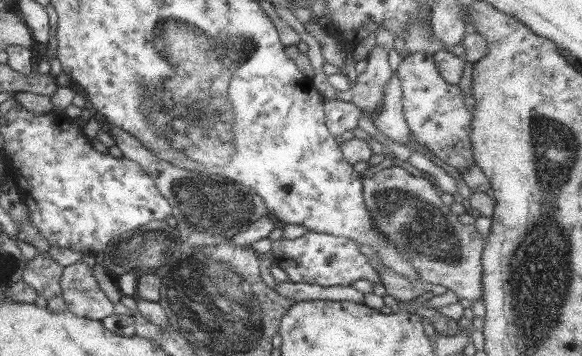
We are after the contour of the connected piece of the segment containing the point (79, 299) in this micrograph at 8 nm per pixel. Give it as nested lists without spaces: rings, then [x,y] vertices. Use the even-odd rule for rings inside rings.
[[[82,260],[63,267],[62,301],[78,317],[101,320],[112,314],[113,303],[100,291],[92,270]]]

